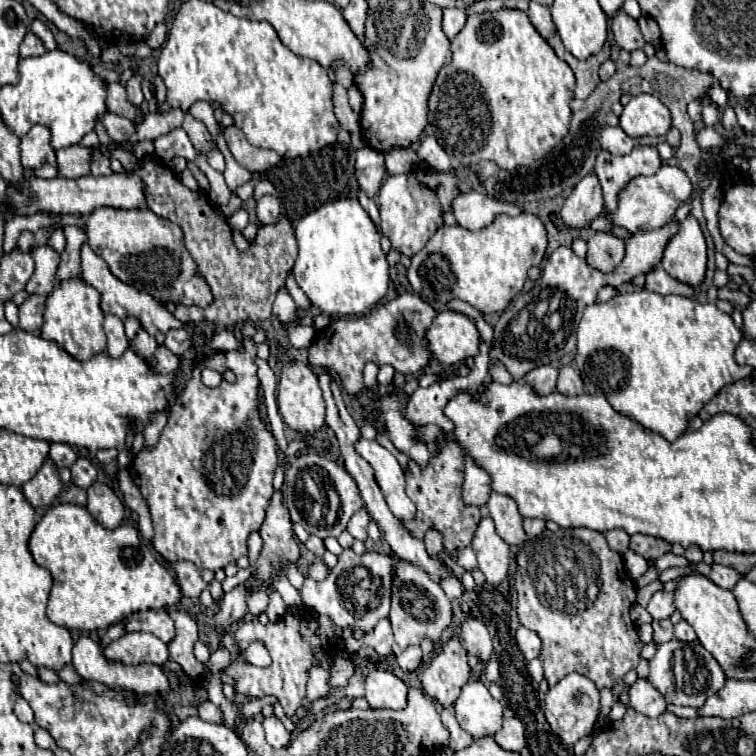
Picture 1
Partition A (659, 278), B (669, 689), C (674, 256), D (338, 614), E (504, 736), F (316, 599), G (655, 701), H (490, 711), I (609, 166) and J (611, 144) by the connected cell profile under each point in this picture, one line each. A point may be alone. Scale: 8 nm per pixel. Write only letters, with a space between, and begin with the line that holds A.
A
B
C
D F
E
G
H
I
J

